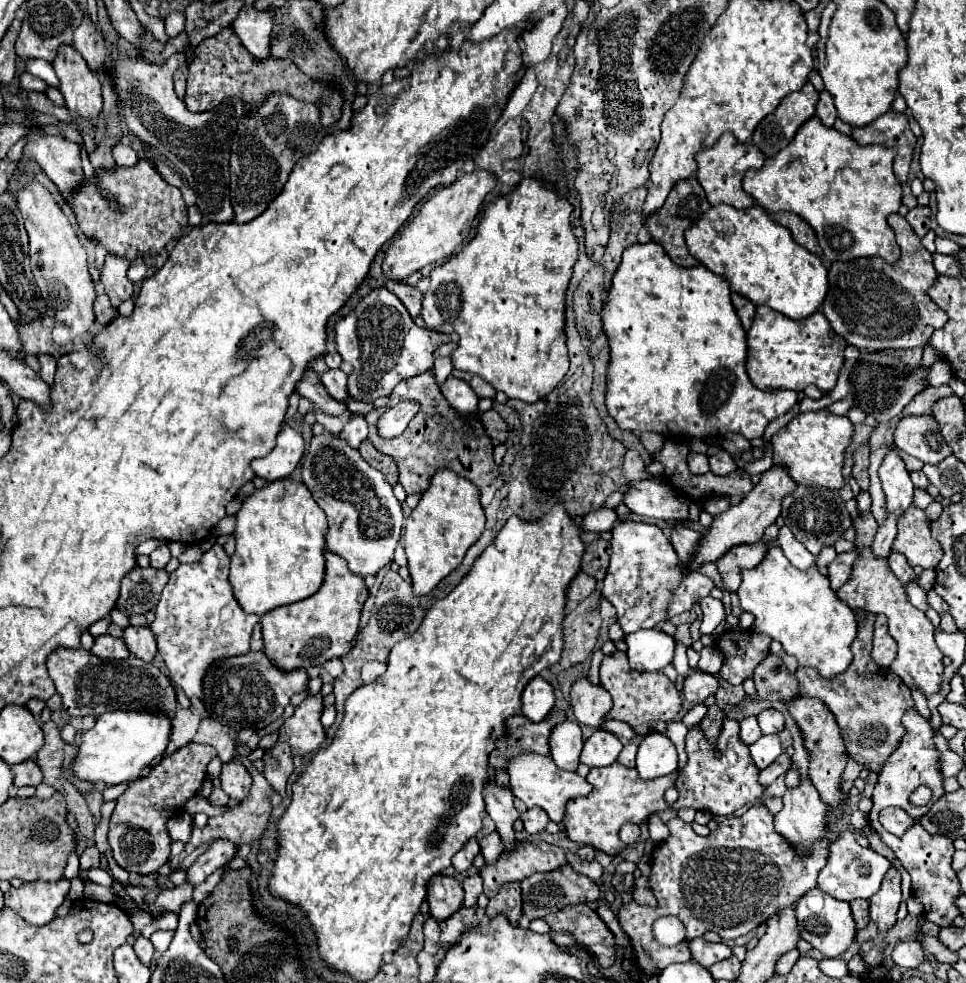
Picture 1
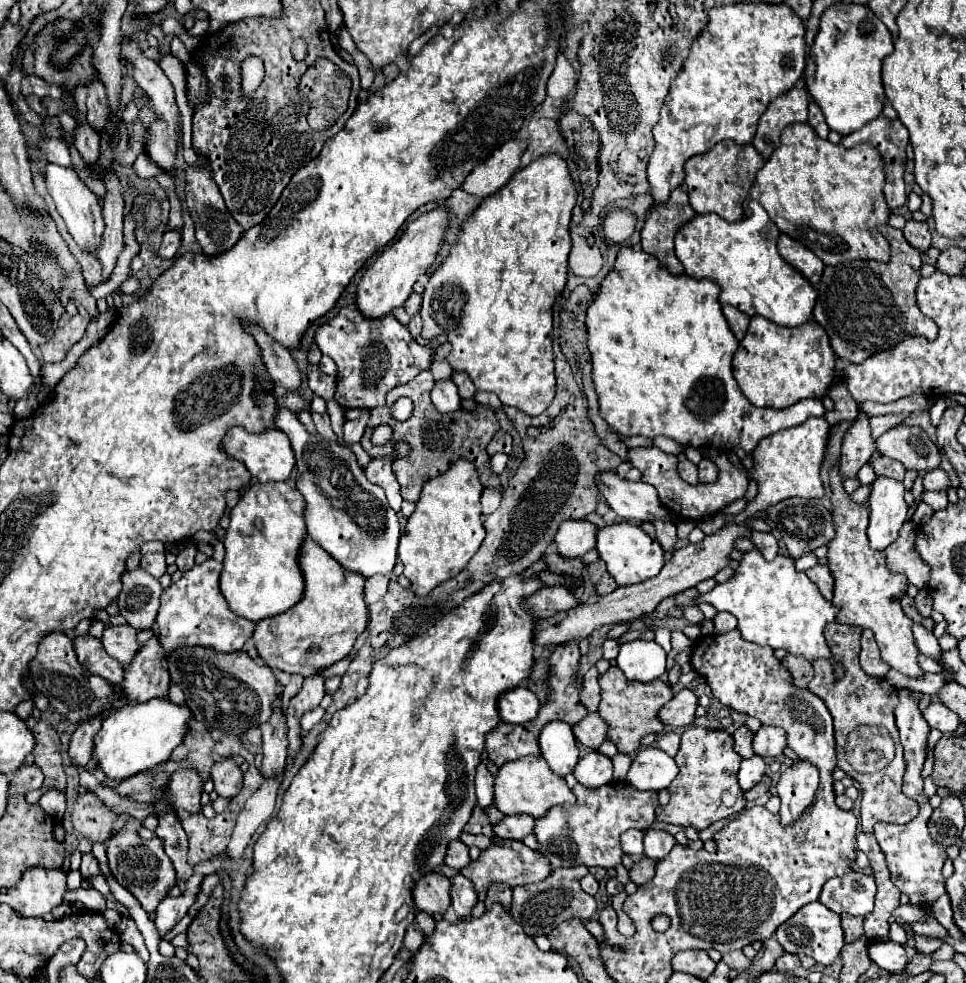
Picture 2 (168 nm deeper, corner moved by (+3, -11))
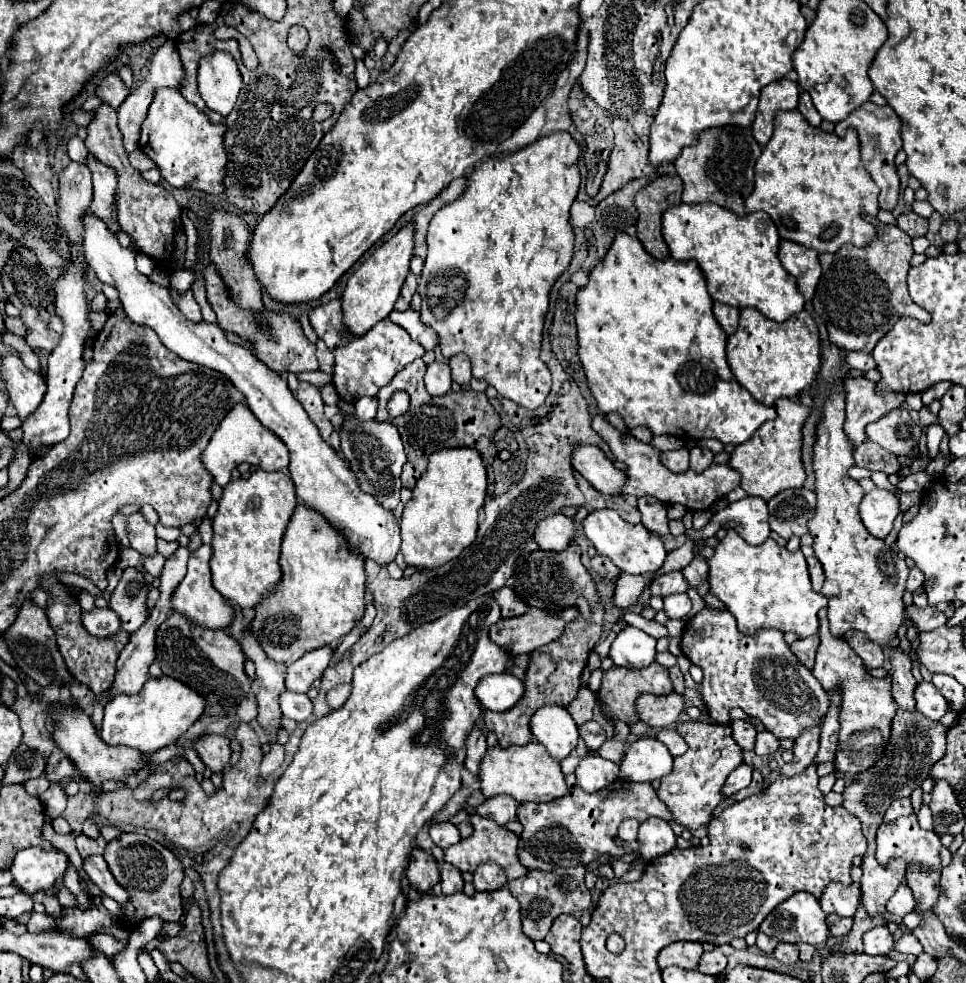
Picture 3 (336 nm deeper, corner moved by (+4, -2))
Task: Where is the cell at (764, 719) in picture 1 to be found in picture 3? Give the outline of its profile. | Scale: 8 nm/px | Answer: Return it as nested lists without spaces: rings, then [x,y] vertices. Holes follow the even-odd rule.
[[[762,731],[756,737],[754,753],[760,755],[760,757],[770,757],[770,755],[774,755],[778,751],[778,747],[780,747],[780,741],[770,731]]]

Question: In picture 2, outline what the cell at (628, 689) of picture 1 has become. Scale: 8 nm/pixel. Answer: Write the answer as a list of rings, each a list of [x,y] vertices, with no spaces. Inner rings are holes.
[[[611,666],[605,674],[599,676],[599,686],[601,686],[599,714],[609,724],[607,738],[611,742],[615,742],[615,746],[619,748],[621,754],[631,756],[633,752],[637,752],[643,736],[647,736],[651,732],[655,732],[655,734],[663,732],[665,724],[659,720],[659,710],[673,698],[669,684],[665,684],[663,680],[653,680],[647,684],[629,682],[623,676],[621,668]]]

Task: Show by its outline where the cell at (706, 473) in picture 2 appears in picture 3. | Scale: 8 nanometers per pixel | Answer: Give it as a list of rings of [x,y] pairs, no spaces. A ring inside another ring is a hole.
[[[694,447],[690,449],[690,469],[694,471],[704,471],[706,467],[710,467],[714,459],[714,453],[710,449],[702,449],[702,447]]]

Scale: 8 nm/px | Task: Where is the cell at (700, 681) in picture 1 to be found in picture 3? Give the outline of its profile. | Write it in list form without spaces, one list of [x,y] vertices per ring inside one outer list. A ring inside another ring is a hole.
[[[678,693],[670,695],[640,695],[636,701],[636,715],[648,727],[670,727],[678,721],[678,715],[684,711],[684,697]]]

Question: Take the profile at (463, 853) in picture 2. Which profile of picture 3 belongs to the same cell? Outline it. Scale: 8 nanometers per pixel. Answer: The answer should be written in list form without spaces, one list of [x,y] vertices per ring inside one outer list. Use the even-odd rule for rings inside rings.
[[[450,821],[434,823],[434,825],[430,827],[430,837],[432,837],[432,841],[434,841],[438,847],[442,847],[442,849],[446,849],[446,847],[450,847],[450,845],[454,845],[454,843],[460,841],[458,827],[452,825]]]

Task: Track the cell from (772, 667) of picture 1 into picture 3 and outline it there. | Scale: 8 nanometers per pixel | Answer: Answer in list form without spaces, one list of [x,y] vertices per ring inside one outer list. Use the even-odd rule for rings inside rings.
[[[812,635],[812,637],[806,637],[806,639],[794,641],[794,643],[790,645],[790,649],[792,649],[792,653],[794,653],[808,669],[812,669],[814,657],[816,657],[816,649],[818,649],[818,643],[820,643],[818,635]]]

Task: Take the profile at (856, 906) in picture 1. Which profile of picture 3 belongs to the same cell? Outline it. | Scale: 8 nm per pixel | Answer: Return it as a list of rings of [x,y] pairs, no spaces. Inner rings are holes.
[[[830,915],[830,921],[828,921],[828,933],[832,937],[844,937],[852,927],[852,919],[848,917],[832,917]]]

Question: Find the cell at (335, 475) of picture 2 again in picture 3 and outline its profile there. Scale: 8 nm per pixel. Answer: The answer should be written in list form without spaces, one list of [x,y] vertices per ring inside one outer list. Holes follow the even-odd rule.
[[[88,213],[84,217],[84,229],[84,255],[90,267],[96,271],[96,277],[102,283],[118,289],[118,299],[126,317],[136,325],[154,329],[160,341],[178,357],[226,375],[232,385],[246,397],[246,403],[256,419],[266,429],[272,429],[272,433],[280,437],[280,441],[288,447],[288,471],[294,481],[298,499],[302,499],[304,505],[326,515],[326,519],[340,533],[344,533],[350,547],[358,547],[364,557],[374,559],[378,565],[388,565],[390,561],[394,561],[400,547],[400,527],[394,513],[384,509],[376,499],[372,499],[372,495],[360,491],[360,487],[356,485],[356,475],[348,469],[348,463],[330,445],[326,445],[326,441],[320,441],[320,431],[316,429],[316,425],[312,425],[300,401],[296,401],[296,397],[290,393],[288,383],[278,373],[268,369],[262,361],[258,361],[252,351],[242,345],[230,343],[216,323],[188,321],[172,303],[168,287],[160,287],[148,277],[136,273],[134,251],[120,247],[116,235],[108,233],[106,225],[100,219]]]

